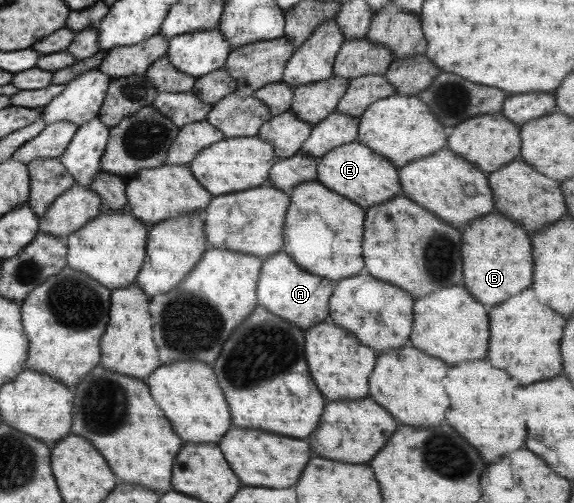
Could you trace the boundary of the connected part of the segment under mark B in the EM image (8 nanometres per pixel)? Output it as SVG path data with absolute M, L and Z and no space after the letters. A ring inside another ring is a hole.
M485 214L475 218L461 230L461 266L463 286L483 306L493 306L505 298L519 294L531 284L531 242L523 228L499 214Z

